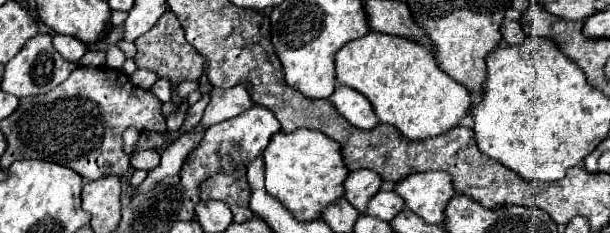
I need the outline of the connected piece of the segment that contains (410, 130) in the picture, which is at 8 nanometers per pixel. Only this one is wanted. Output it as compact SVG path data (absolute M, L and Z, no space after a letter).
M369 32L367 36L345 44L335 54L335 70L337 70L339 84L351 86L357 92L361 92L363 96L367 96L369 102L373 104L377 118L385 124L399 128L411 140L439 136L439 134L447 132L449 128L459 126L459 122L467 116L467 110L471 106L471 98L469 98L467 88L461 86L459 82L455 82L449 74L445 74L437 66L431 50L413 42L413 40L405 40L401 36L397 38L397 36L389 36L389 34Z

